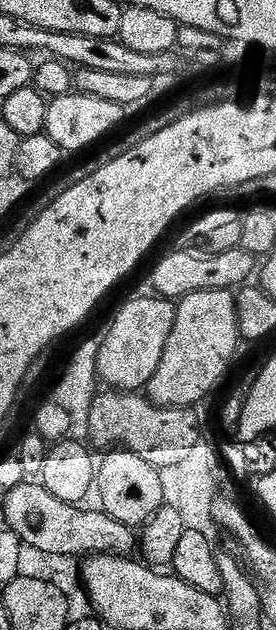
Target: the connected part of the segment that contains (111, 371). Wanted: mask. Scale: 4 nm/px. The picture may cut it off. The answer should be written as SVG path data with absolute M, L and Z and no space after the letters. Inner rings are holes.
M159 295L152 297L136 297L128 301L116 313L112 326L103 334L100 354L97 357L97 371L99 380L104 381L112 391L140 391L148 384L148 380L158 371L158 363L162 363L162 351L166 351L166 339L170 339L170 331L174 331L174 319L176 318L176 305L171 300Z

